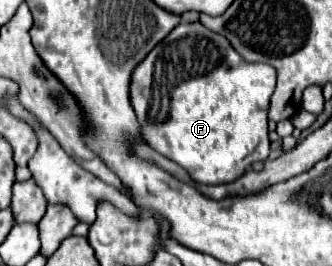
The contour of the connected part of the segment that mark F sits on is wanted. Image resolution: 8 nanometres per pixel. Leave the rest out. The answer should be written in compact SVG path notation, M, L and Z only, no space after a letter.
M200 21L180 23L156 45L148 57L134 69L130 83L132 107L144 131L144 139L160 155L180 161L180 167L202 185L230 183L252 163L266 161L268 141L268 105L276 87L276 69L266 63L248 63L228 45L226 37L204 29Z

